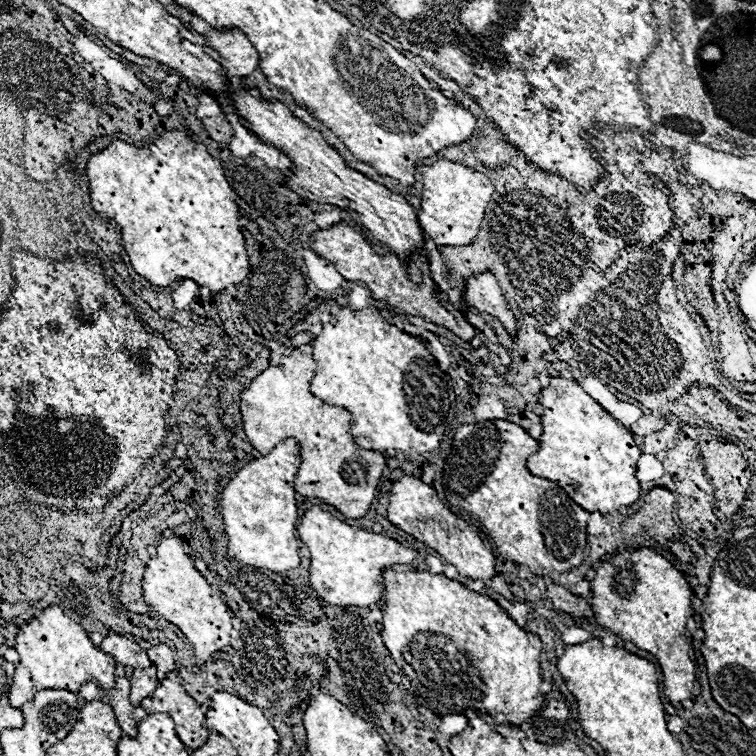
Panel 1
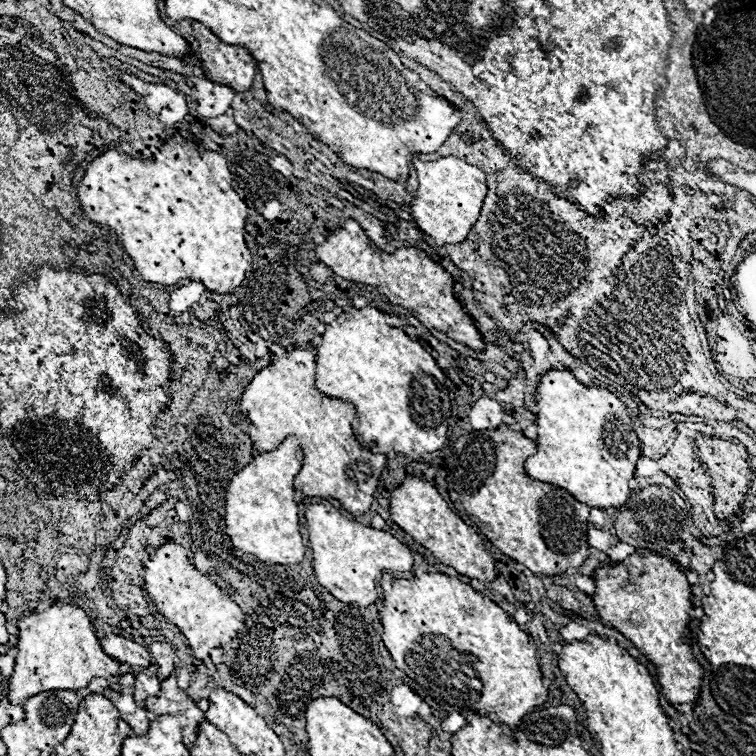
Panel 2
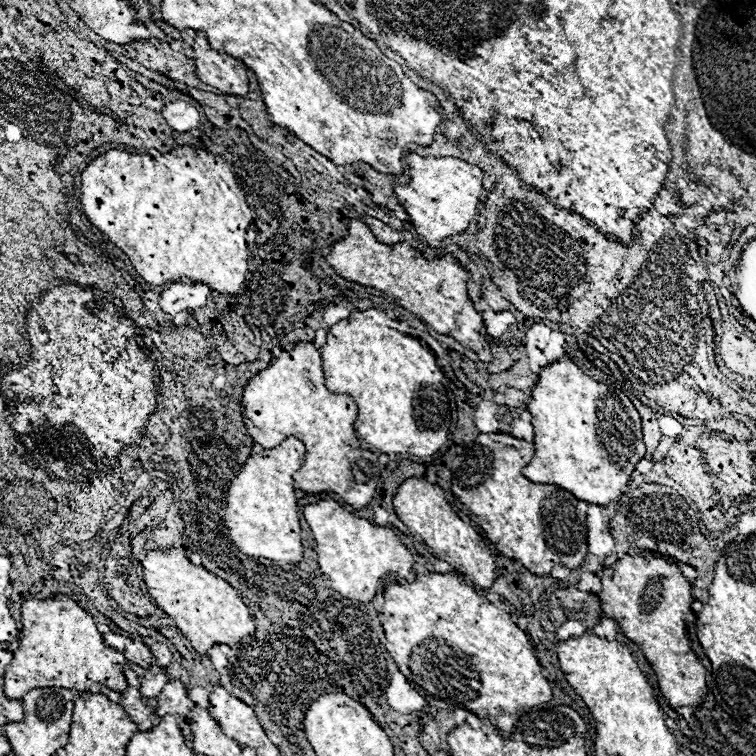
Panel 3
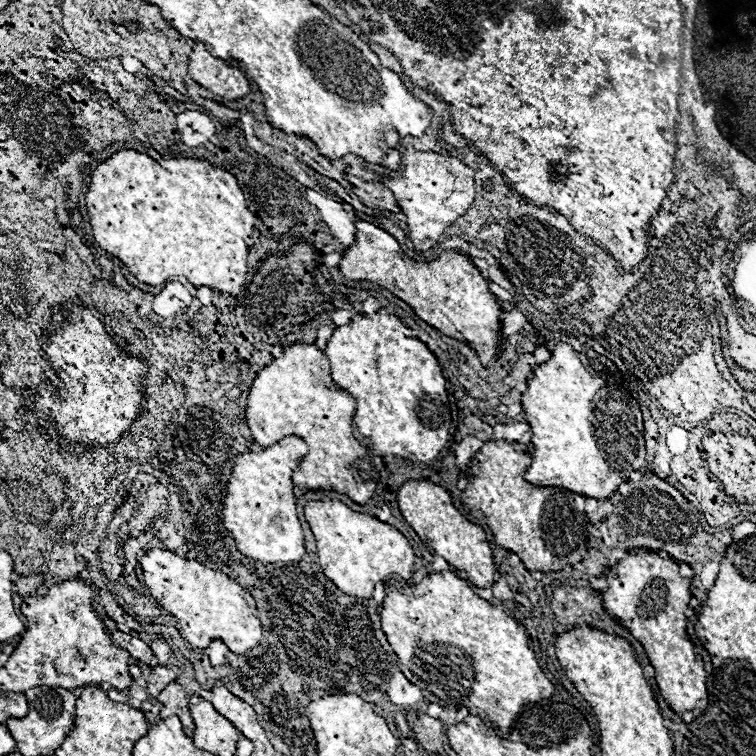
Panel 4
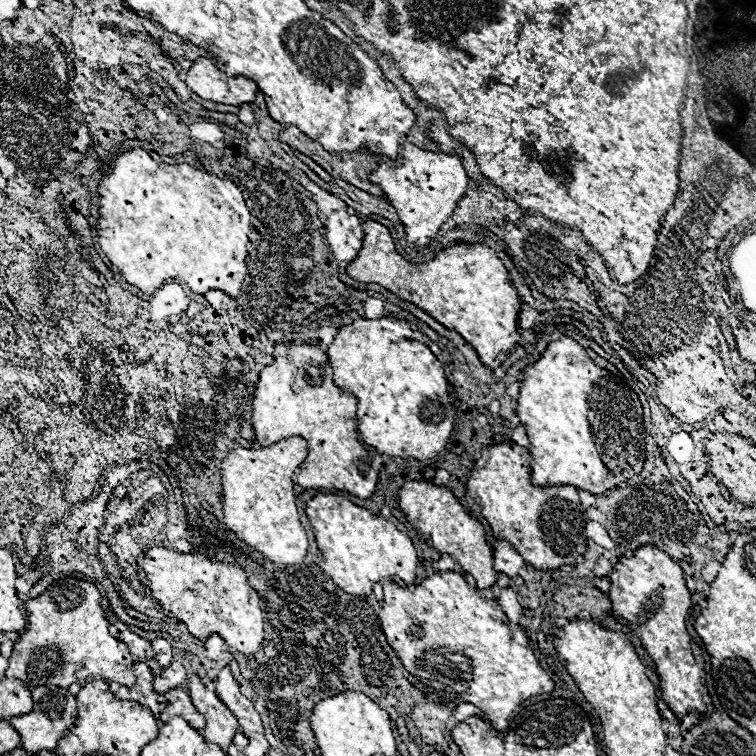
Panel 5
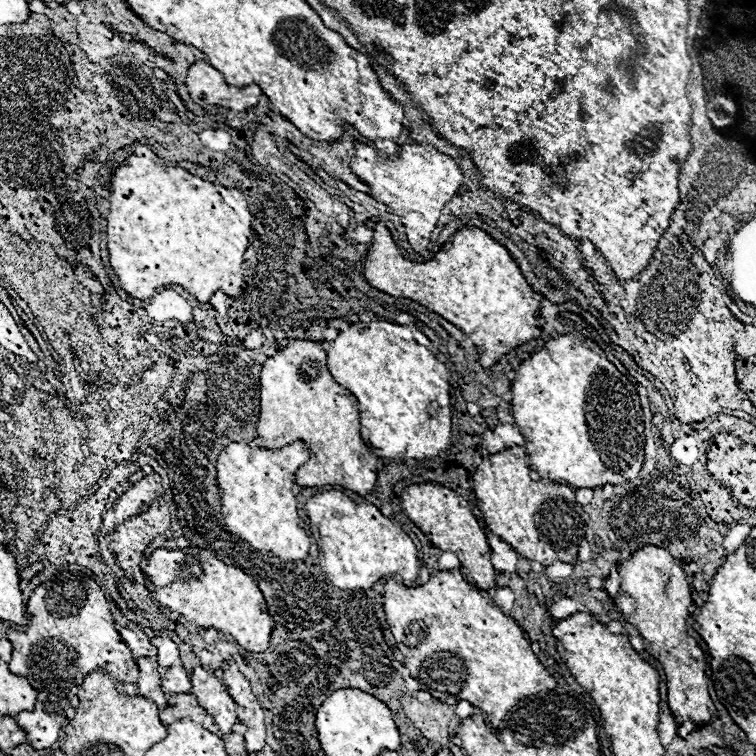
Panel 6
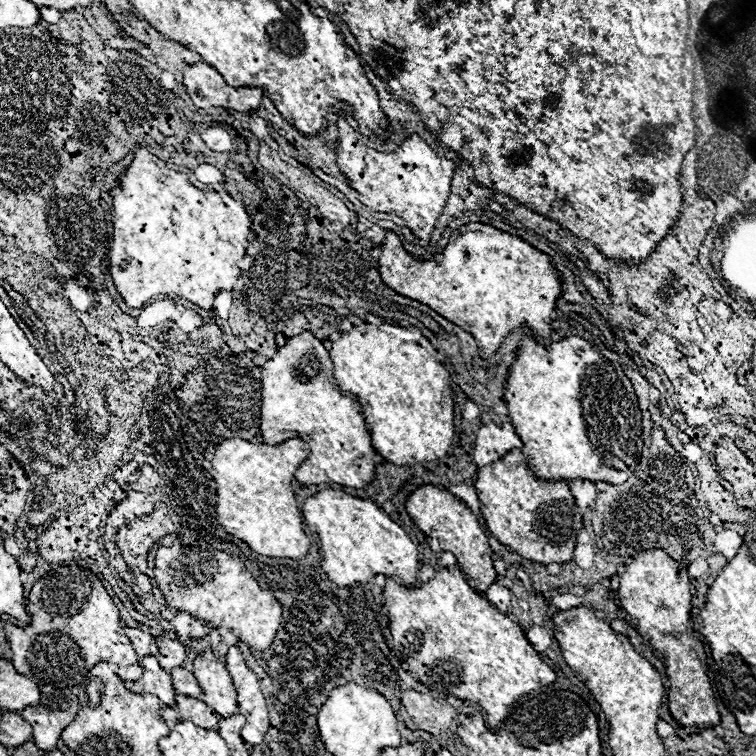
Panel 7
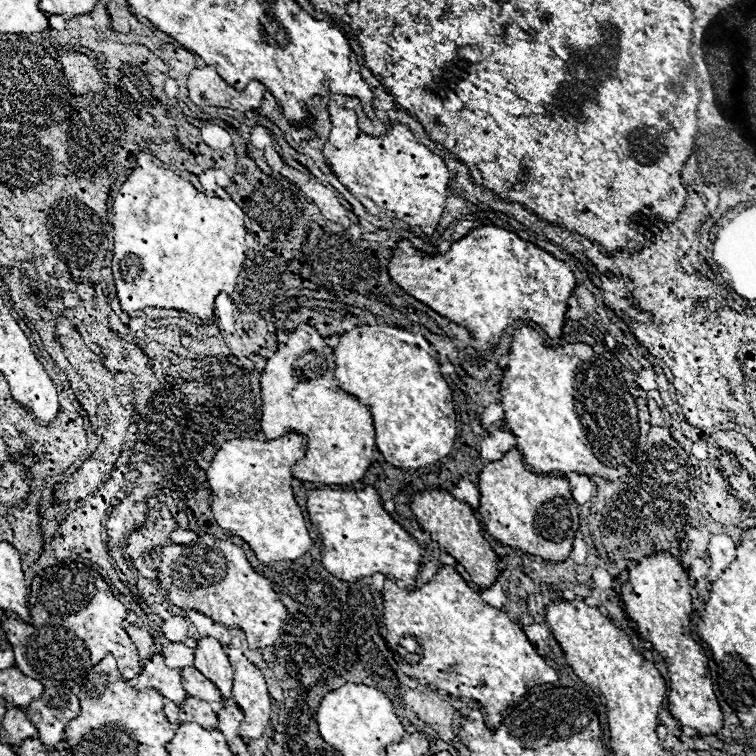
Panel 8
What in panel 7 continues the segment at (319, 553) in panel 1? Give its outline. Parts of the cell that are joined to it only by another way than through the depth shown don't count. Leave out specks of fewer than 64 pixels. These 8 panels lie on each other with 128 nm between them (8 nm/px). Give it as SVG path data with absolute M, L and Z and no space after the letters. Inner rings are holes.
M328 488L306 498L302 514L306 526L320 538L320 564L332 582L348 586L352 582L368 582L376 574L396 578L404 586L414 586L418 582L416 574L420 570L420 560L414 542L372 500Z

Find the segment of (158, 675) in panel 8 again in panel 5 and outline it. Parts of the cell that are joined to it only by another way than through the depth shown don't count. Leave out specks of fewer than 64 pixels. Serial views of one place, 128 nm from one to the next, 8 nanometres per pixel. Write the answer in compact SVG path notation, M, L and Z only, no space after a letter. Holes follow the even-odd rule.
M136 662L134 664L134 676L136 676L134 688L112 684L110 686L112 694L116 694L116 698L122 698L122 700L136 700L136 702L144 704L146 708L150 708L154 714L162 712L166 706L158 702L158 692L154 690L154 674L152 674L152 670L144 662Z

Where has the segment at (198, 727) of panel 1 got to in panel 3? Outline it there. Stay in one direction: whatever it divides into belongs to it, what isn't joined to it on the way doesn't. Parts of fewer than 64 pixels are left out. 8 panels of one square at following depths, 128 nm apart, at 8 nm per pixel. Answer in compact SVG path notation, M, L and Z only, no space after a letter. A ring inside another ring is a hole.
M170 680L164 690L154 698L154 706L156 706L156 714L158 716L166 716L166 714L174 714L178 718L180 730L184 732L184 738L188 740L188 744L192 742L192 732L190 732L190 722L188 722L188 712L192 710L192 700L186 694L186 688L180 680Z

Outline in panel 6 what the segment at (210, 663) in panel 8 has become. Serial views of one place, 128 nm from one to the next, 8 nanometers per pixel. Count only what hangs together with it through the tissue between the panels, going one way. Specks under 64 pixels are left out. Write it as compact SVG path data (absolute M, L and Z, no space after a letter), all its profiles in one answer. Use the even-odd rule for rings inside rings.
M196 666L192 670L192 694L198 698L200 706L208 710L210 716L216 720L216 726L222 734L228 734L238 722L236 702L228 694L224 682L202 666Z

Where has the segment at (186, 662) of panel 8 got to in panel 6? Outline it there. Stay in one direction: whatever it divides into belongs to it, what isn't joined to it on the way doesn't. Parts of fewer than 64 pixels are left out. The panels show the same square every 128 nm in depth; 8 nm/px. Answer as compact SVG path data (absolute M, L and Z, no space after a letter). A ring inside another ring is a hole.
M154 636L154 638L152 638L152 644L158 648L158 654L156 654L158 666L170 668L172 664L178 664L178 662L180 662L178 646L176 646L168 636Z

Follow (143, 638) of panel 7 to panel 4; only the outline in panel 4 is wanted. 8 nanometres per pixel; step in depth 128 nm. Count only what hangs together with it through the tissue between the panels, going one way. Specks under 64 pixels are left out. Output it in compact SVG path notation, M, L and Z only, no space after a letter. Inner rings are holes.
M110 630L110 636L112 636L112 640L116 640L116 644L120 644L138 662L144 662L148 666L158 664L158 660L154 656L154 652L150 650L150 646L146 642L142 642L138 636L130 636L130 634L120 632L120 630Z

